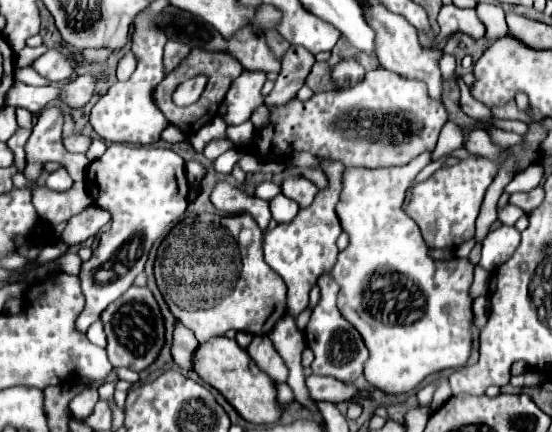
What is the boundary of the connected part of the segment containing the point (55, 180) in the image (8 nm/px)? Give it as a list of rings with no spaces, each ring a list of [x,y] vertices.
[[[58,168],[56,172],[52,172],[48,178],[46,178],[46,186],[48,188],[70,188],[72,186],[72,178],[68,176],[68,172],[64,168]]]

